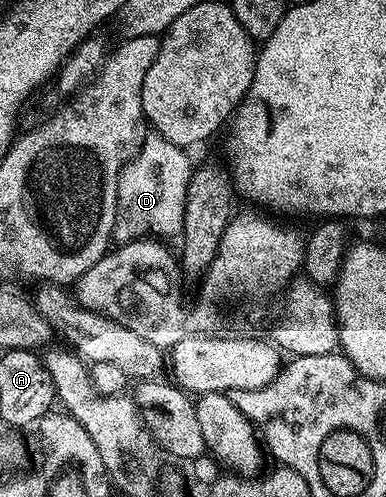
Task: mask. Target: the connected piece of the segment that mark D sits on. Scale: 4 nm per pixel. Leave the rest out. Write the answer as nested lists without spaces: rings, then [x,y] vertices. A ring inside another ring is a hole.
[[[161,140],[160,145],[145,144],[143,150],[136,154],[131,161],[124,162],[120,168],[120,178],[118,179],[118,191],[116,192],[116,222],[112,228],[112,241],[124,233],[124,237],[115,243],[117,246],[125,245],[137,240],[147,229],[153,229],[153,234],[161,238],[179,238],[183,231],[183,220],[186,214],[187,187],[191,181],[194,170],[194,162],[187,157],[185,150],[181,146],[174,145],[166,140]]]

